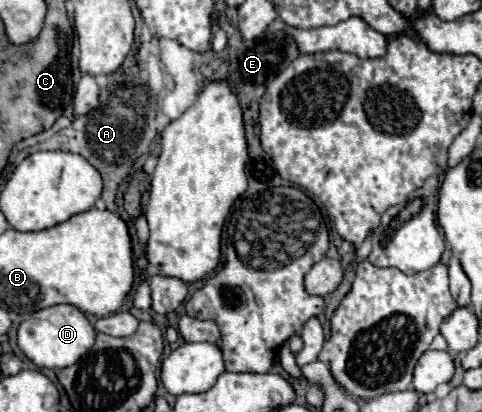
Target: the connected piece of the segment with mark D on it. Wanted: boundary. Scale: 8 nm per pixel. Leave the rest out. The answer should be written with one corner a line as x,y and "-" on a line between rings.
54,305
34,311
18,327
18,347
38,369
62,369
76,363
94,343
96,331
88,319
72,305

